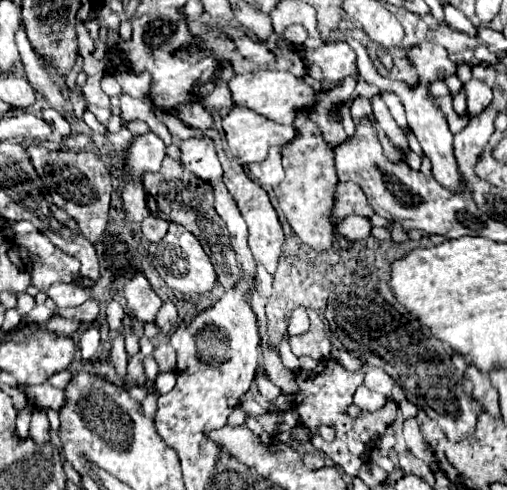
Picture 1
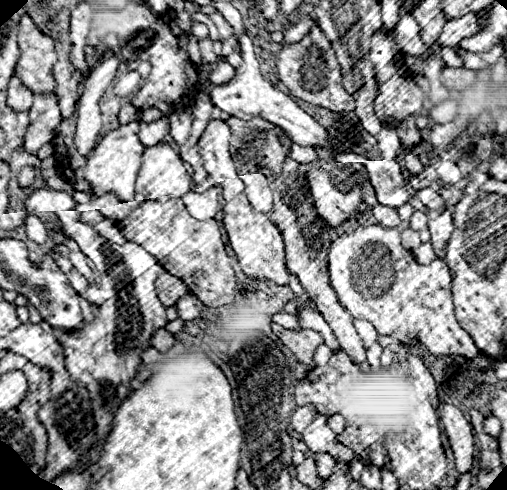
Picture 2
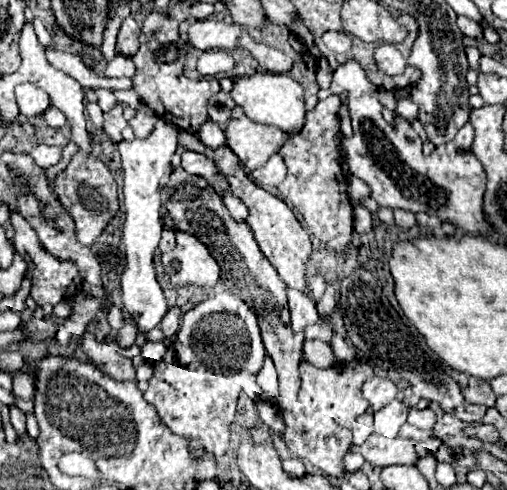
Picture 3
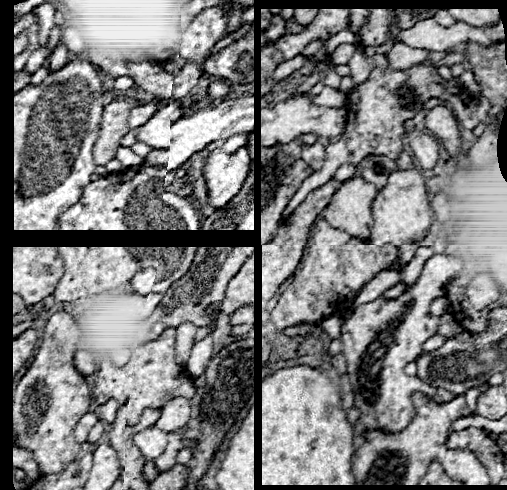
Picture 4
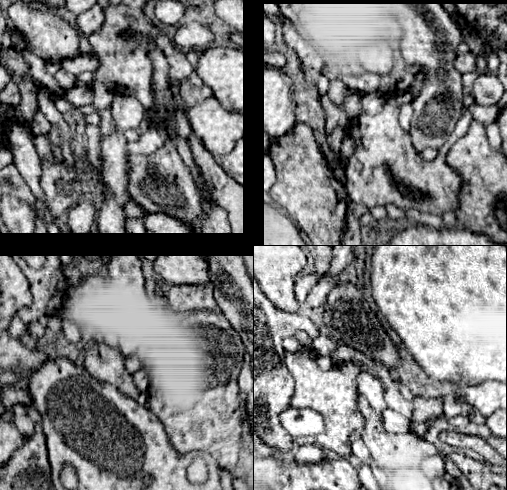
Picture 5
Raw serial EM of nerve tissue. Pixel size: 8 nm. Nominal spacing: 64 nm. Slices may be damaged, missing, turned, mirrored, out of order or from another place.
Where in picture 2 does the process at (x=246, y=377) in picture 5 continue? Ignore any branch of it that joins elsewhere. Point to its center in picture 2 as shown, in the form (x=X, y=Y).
(x=368, y=335)

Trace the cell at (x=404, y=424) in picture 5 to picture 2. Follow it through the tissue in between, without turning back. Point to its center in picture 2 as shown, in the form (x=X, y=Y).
(x=319, y=436)

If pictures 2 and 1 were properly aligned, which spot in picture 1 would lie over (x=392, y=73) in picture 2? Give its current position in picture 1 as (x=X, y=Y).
(x=34, y=253)

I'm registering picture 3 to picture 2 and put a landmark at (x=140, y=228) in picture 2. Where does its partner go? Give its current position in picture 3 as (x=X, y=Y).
(x=326, y=137)

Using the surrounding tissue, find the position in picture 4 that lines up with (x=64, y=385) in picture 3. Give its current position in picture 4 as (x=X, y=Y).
(x=75, y=103)

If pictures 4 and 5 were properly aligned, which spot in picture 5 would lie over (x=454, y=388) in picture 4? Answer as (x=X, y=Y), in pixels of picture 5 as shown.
(x=458, y=120)

